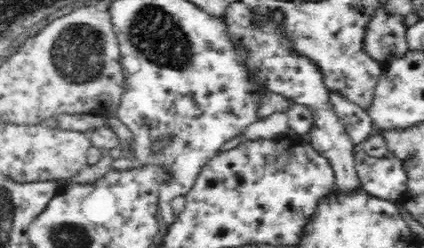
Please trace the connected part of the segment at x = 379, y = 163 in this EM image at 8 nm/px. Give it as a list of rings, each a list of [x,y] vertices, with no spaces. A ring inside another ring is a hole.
[[[356,149],[355,168],[364,191],[380,199],[395,201],[406,192],[408,175],[404,164],[395,155],[377,158]]]

